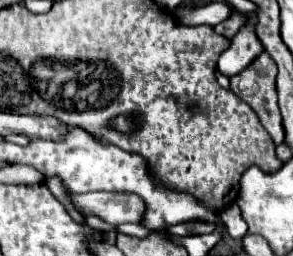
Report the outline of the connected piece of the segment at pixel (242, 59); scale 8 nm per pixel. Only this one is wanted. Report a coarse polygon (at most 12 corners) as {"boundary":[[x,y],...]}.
{"boundary":[[254,18],[220,54],[216,70],[224,76],[240,74],[262,44],[254,34]]}

